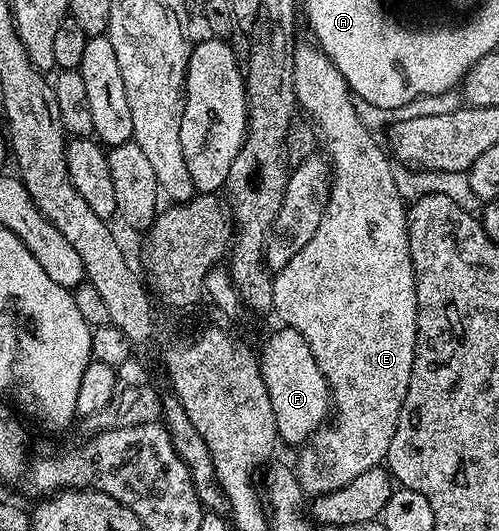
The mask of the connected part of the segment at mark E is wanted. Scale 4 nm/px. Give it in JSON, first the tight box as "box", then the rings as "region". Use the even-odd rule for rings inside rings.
{"box":[273,43,417,498],"region":[[[312,43],[309,44],[296,45],[293,48],[295,98],[298,109],[308,117],[313,127],[317,129],[320,147],[329,161],[331,169],[329,201],[327,202],[327,210],[319,222],[319,230],[315,230],[315,234],[311,234],[311,242],[307,242],[307,246],[303,246],[303,250],[299,250],[299,254],[295,254],[295,258],[291,258],[291,262],[287,262],[287,266],[283,266],[283,270],[279,270],[273,276],[273,312],[281,319],[280,323],[284,327],[294,328],[299,330],[299,334],[303,334],[307,346],[311,346],[311,354],[315,354],[315,362],[319,362],[319,370],[323,370],[329,383],[335,419],[328,426],[313,433],[311,437],[313,449],[305,446],[298,451],[302,452],[297,456],[297,472],[295,471],[297,487],[306,497],[316,498],[347,486],[347,482],[355,482],[355,478],[359,478],[359,474],[363,474],[363,470],[371,470],[384,461],[387,450],[391,446],[391,438],[395,434],[399,410],[407,398],[407,390],[411,382],[411,366],[417,353],[417,283],[415,282],[411,250],[409,249],[407,200],[404,200],[406,197],[403,195],[398,173],[396,171],[393,173],[394,161],[383,144],[383,149],[381,149],[380,142],[376,140],[378,137],[368,128],[365,128],[363,121],[360,120],[360,115],[356,113],[354,97],[349,91],[349,84],[343,78],[343,74],[338,70],[336,64],[321,51],[320,47],[314,46]]]}

